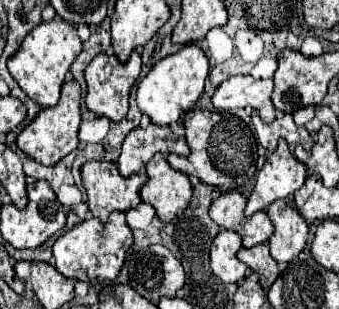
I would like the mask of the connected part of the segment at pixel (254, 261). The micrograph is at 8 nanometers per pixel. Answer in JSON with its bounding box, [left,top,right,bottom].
[236,243,280,291]

